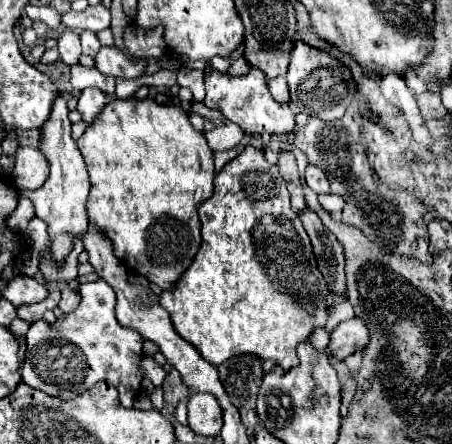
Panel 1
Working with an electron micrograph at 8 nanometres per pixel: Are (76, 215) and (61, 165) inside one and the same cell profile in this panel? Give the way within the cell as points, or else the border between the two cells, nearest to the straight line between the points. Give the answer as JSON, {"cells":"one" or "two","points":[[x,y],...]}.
{"cells":"one","points":[[69,189]]}

